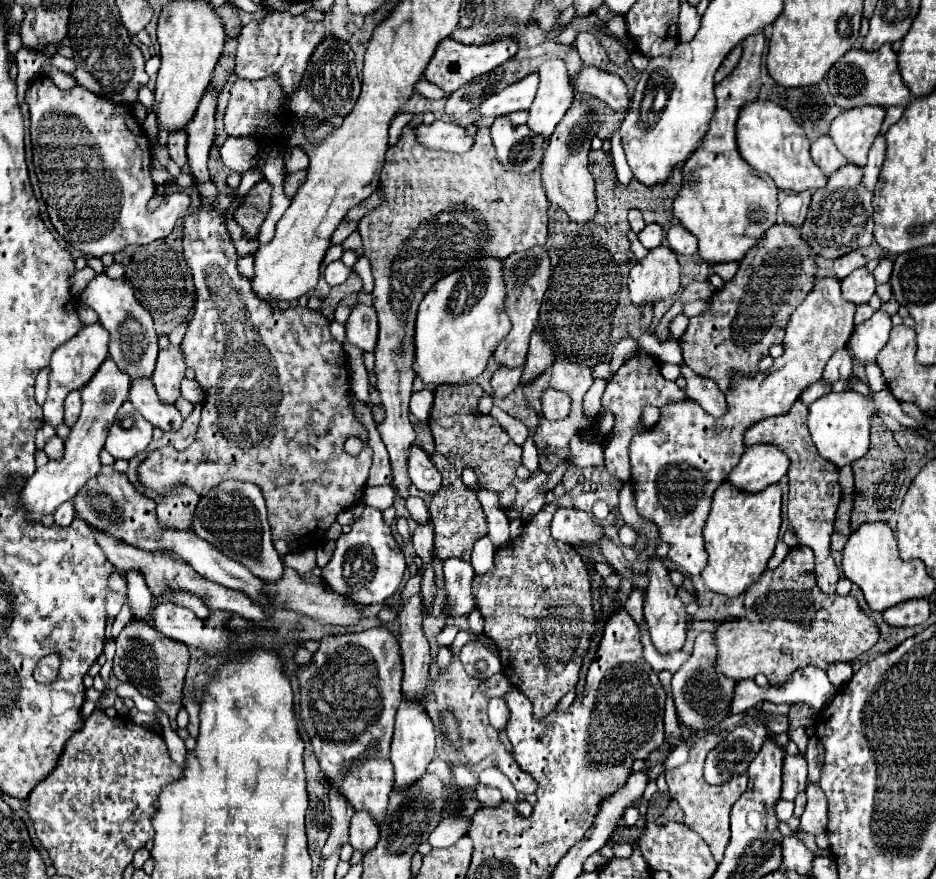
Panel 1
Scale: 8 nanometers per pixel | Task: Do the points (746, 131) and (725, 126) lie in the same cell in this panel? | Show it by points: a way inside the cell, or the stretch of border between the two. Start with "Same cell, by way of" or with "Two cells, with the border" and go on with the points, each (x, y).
Two cells, with the border (758, 97), (752, 102), (747, 102), (739, 112), (736, 123), (737, 148), (741, 158), (759, 172), (769, 176), (778, 189)

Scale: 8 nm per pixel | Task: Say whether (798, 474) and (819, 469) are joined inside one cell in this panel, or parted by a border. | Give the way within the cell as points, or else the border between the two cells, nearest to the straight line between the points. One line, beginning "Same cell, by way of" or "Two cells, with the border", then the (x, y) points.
Same cell, by way of (808, 468)

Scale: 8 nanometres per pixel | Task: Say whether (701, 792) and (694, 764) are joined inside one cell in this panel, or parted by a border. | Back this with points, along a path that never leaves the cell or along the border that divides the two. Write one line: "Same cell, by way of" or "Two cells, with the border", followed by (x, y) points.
Same cell, by way of (690, 786)

